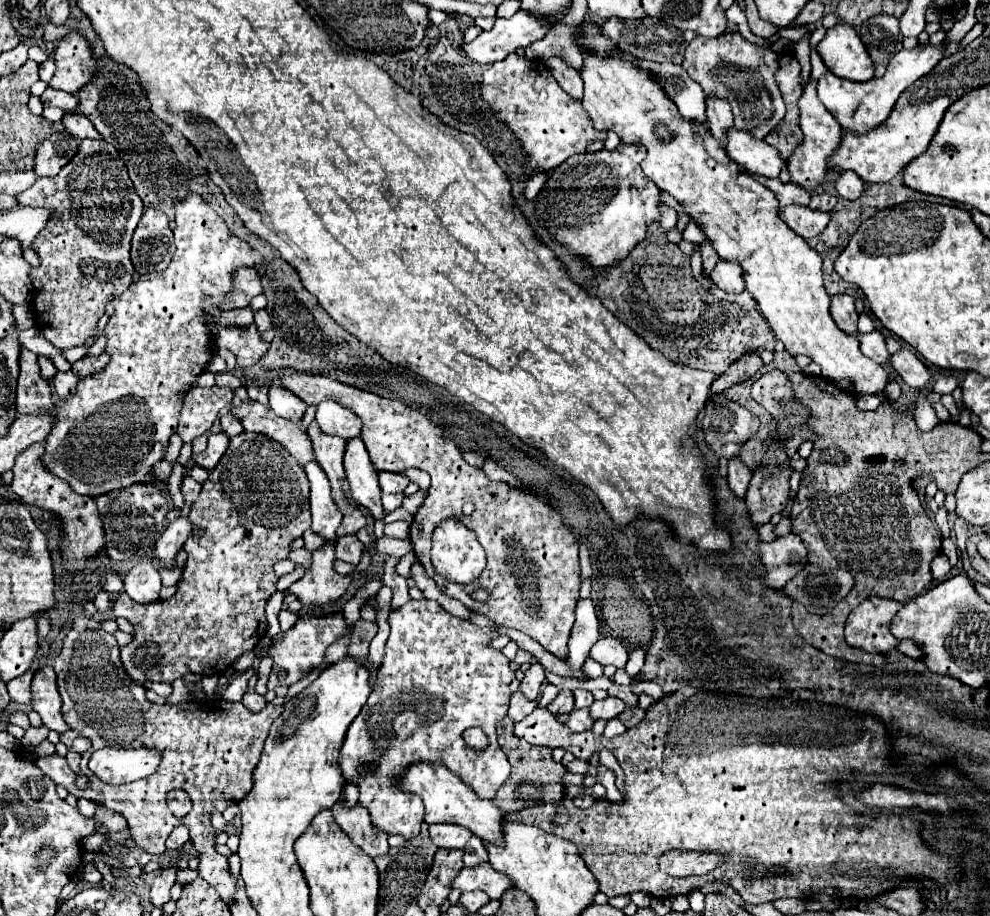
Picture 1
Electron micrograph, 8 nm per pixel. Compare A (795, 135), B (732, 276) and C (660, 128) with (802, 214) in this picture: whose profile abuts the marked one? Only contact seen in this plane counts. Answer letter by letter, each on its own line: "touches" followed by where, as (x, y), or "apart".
A: apart
B: apart
C: touches (788, 226)

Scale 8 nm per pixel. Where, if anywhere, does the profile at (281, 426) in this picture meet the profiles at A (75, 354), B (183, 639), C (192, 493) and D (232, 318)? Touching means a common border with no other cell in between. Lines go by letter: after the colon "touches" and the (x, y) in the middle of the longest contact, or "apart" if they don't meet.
A: apart
B: touches (278, 443)
C: apart
D: apart

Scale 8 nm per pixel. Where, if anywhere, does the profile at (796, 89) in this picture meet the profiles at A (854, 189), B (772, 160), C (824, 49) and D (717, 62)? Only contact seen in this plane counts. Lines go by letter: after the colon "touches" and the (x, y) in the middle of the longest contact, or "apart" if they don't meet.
A: apart
B: apart
C: apart
D: touches (777, 81)

